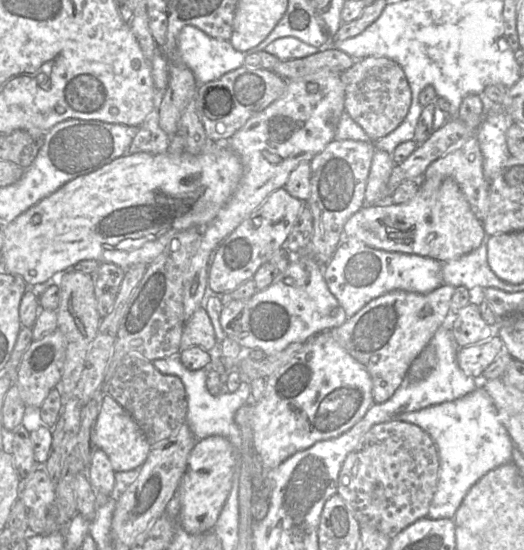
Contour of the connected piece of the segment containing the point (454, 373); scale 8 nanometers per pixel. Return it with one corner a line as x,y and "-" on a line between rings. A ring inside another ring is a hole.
450,320
436,330
429,344
433,345
435,349
435,366
424,379
419,381
407,379
406,375
403,384
388,399
390,404
395,405
390,405
389,408
383,411
383,414
394,413
395,419
403,413
413,412
432,405
459,399
474,391
480,385
478,379
467,376
458,366
456,356
459,347
453,339

